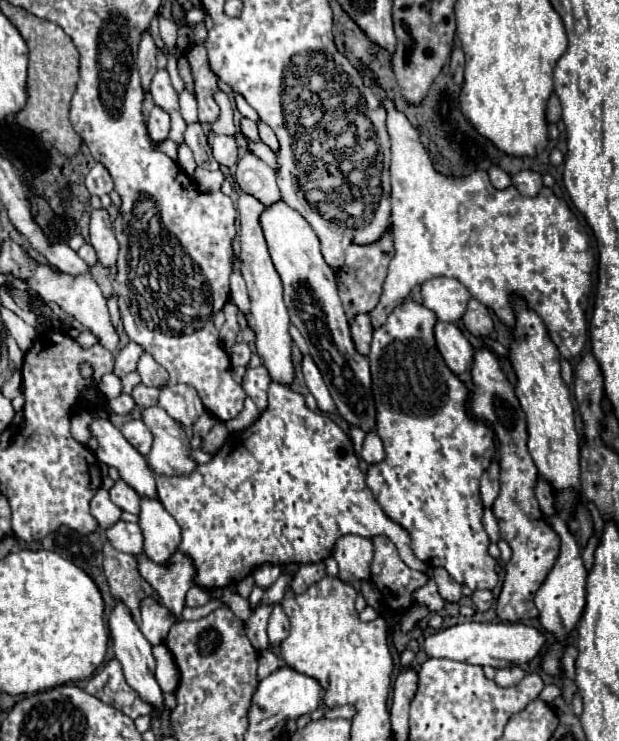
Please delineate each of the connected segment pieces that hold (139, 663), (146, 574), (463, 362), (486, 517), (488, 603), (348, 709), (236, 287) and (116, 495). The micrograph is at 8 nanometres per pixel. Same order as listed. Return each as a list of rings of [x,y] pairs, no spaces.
[[[117,602],[115,608],[111,610],[109,614],[109,634],[111,634],[111,640],[113,640],[113,650],[115,650],[115,656],[119,658],[121,666],[123,666],[123,672],[125,672],[125,680],[127,684],[145,700],[149,702],[155,710],[163,708],[163,692],[155,680],[155,658],[151,654],[151,644],[149,640],[141,634],[141,630],[135,626],[133,618],[131,618],[131,610],[123,604],[123,602]]]
[[[175,552],[165,564],[157,564],[141,554],[137,556],[137,570],[143,580],[153,586],[163,604],[179,618],[185,606],[185,594],[195,584],[195,568],[191,560],[185,554]]]
[[[437,322],[435,340],[437,340],[437,348],[439,348],[443,360],[455,374],[463,374],[471,368],[473,354],[475,354],[473,346],[455,324]]]
[[[489,508],[483,514],[483,526],[485,526],[485,532],[489,534],[491,542],[497,542],[499,540],[499,526],[497,526],[497,520]]]
[[[477,590],[471,598],[478,611],[487,611],[494,604],[493,594],[489,590]]]
[[[341,706],[341,708],[325,710],[323,716],[327,716],[329,720],[333,720],[333,718],[345,718],[345,720],[349,720],[349,718],[353,718],[353,714],[355,714],[355,708],[353,706]]]
[[[231,256],[231,300],[237,304],[239,310],[243,310],[247,314],[249,298],[247,298],[247,290],[245,290],[245,280],[241,276],[239,260],[235,256]]]
[[[121,478],[113,484],[113,488],[109,490],[109,496],[121,510],[127,510],[131,514],[139,514],[139,494]]]

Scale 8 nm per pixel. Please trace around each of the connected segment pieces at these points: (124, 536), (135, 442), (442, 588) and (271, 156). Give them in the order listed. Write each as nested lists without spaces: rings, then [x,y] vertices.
[[[115,522],[113,526],[107,528],[107,540],[125,554],[141,554],[143,552],[143,534],[137,524],[129,522]]]
[[[129,420],[123,424],[121,434],[127,438],[127,442],[139,452],[139,454],[147,454],[151,450],[151,432],[147,430],[147,426],[143,426],[141,420]]]
[[[433,568],[433,580],[439,588],[439,594],[447,600],[447,602],[459,602],[461,598],[461,586],[447,574],[445,568]]]
[[[247,138],[247,148],[249,148],[249,152],[253,152],[257,158],[261,158],[261,160],[267,162],[271,168],[275,168],[275,152],[273,152],[267,144],[263,144],[263,142],[251,142],[251,140]]]

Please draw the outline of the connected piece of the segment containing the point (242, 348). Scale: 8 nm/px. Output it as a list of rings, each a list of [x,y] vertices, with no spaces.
[[[235,344],[229,350],[229,358],[231,358],[233,366],[247,366],[247,362],[251,358],[251,350],[249,350],[247,344]]]

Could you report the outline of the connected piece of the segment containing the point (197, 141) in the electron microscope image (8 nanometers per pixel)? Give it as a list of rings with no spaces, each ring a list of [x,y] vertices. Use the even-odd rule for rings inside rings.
[[[199,122],[187,126],[187,130],[185,130],[185,144],[193,150],[197,166],[201,166],[201,168],[205,168],[205,170],[219,170],[219,164],[217,164],[215,158],[211,156],[209,140],[207,140],[207,136],[203,134],[203,128],[201,128]]]

